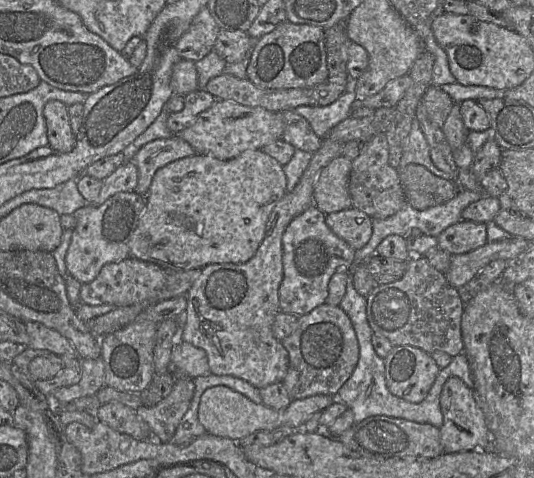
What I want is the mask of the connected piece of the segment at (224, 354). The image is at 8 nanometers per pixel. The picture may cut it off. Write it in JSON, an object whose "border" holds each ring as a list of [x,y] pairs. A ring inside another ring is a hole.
{"border":[[[324,138],[295,188],[287,192],[273,208],[266,224],[263,241],[255,255],[244,263],[213,263],[202,268],[201,274],[186,293],[186,323],[181,328],[179,340],[203,349],[208,358],[210,372],[243,379],[258,389],[283,382],[289,366],[289,353],[273,334],[273,323],[280,311],[279,287],[283,279],[282,236],[289,223],[314,205],[313,192],[320,171],[333,159],[343,155],[346,143]]]}

